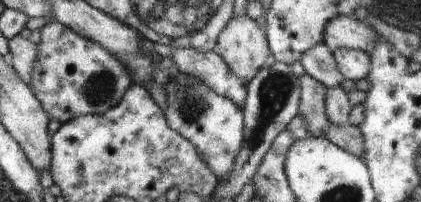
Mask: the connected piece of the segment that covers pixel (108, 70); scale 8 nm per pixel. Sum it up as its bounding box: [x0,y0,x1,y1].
[30,19,133,123]

